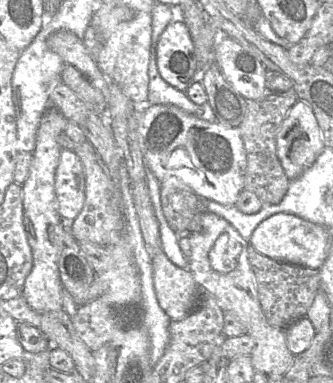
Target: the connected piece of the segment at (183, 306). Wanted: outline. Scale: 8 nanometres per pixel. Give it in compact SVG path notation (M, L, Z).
M160 250L152 257L153 284L159 307L170 320L181 320L192 312L204 295L187 268L173 265Z

